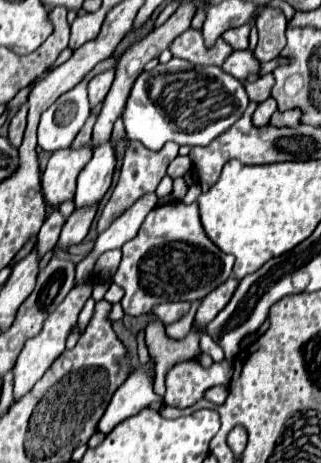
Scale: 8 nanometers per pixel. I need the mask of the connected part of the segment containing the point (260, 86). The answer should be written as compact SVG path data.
M265 74L265 76L259 76L255 82L243 82L243 86L247 88L247 94L253 102L263 102L271 96L271 88L275 84L275 78L273 74Z

